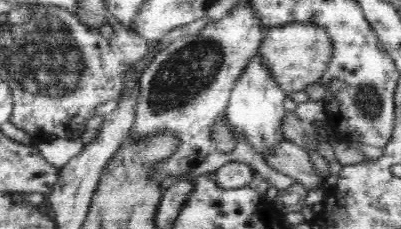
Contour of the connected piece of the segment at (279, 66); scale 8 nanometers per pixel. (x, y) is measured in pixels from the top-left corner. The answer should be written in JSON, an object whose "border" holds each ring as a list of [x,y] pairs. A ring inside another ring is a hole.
{"border":[[[304,23],[267,29],[266,36],[259,47],[260,61],[268,69],[268,75],[285,94],[300,92],[308,85],[323,78],[327,71],[328,59],[332,55],[331,41],[328,41],[325,30]]]}

